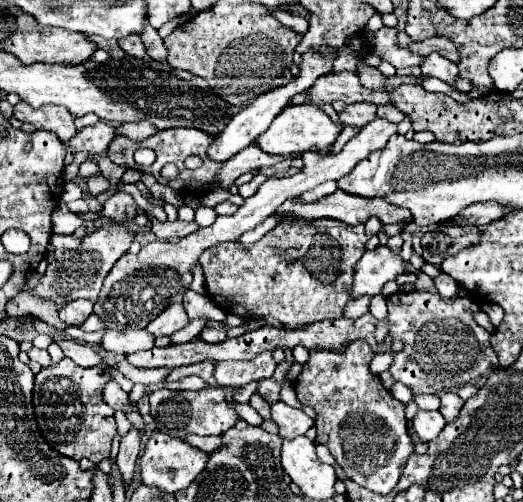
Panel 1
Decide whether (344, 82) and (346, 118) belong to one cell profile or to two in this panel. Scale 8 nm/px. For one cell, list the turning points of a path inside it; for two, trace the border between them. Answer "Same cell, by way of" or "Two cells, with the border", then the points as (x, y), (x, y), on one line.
Two cells, with the border (347, 105), (357, 104), (360, 102), (367, 102), (373, 103), (373, 105), (378, 106)

